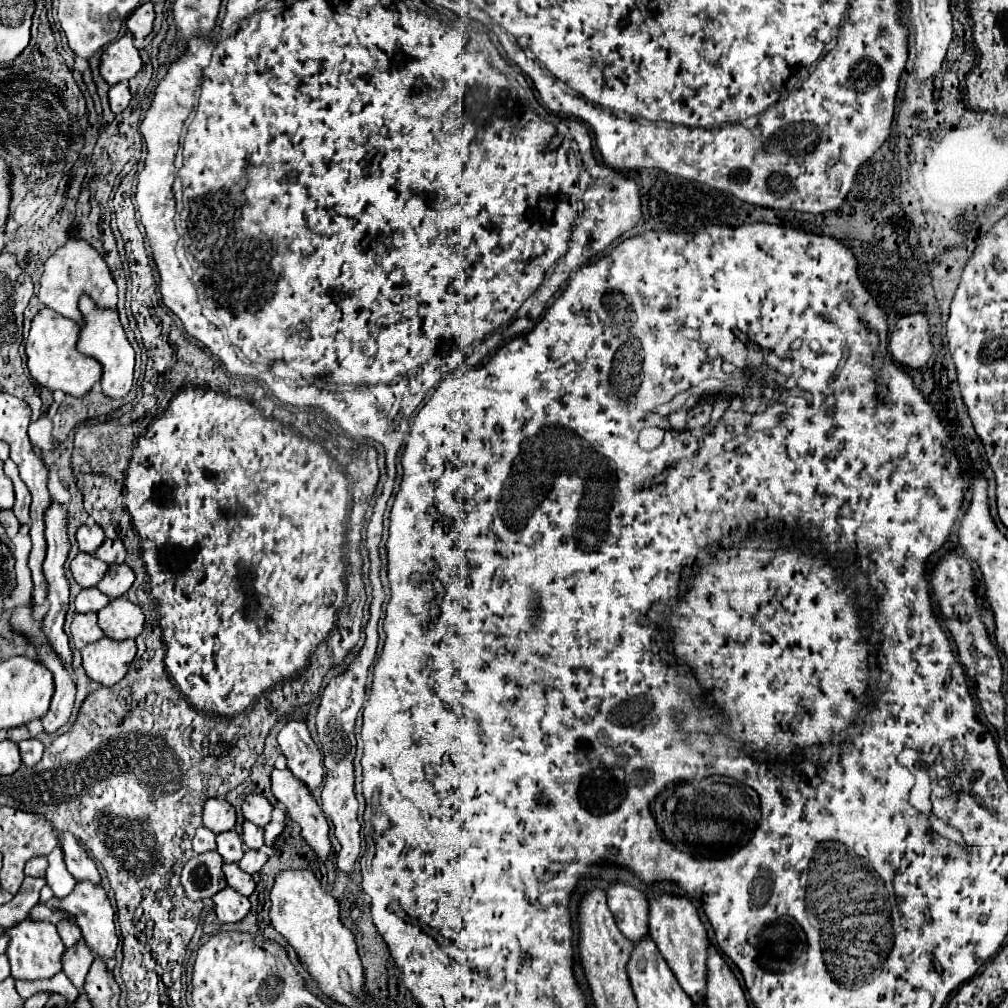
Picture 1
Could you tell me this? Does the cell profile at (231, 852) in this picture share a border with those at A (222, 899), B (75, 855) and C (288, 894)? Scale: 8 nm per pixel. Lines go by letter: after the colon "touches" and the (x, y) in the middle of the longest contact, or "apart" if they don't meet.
A: apart
B: apart
C: apart

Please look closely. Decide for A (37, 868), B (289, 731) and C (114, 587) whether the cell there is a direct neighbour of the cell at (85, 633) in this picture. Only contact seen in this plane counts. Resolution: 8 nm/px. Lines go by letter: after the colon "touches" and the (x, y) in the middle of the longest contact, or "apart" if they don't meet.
A: apart
B: apart
C: apart

